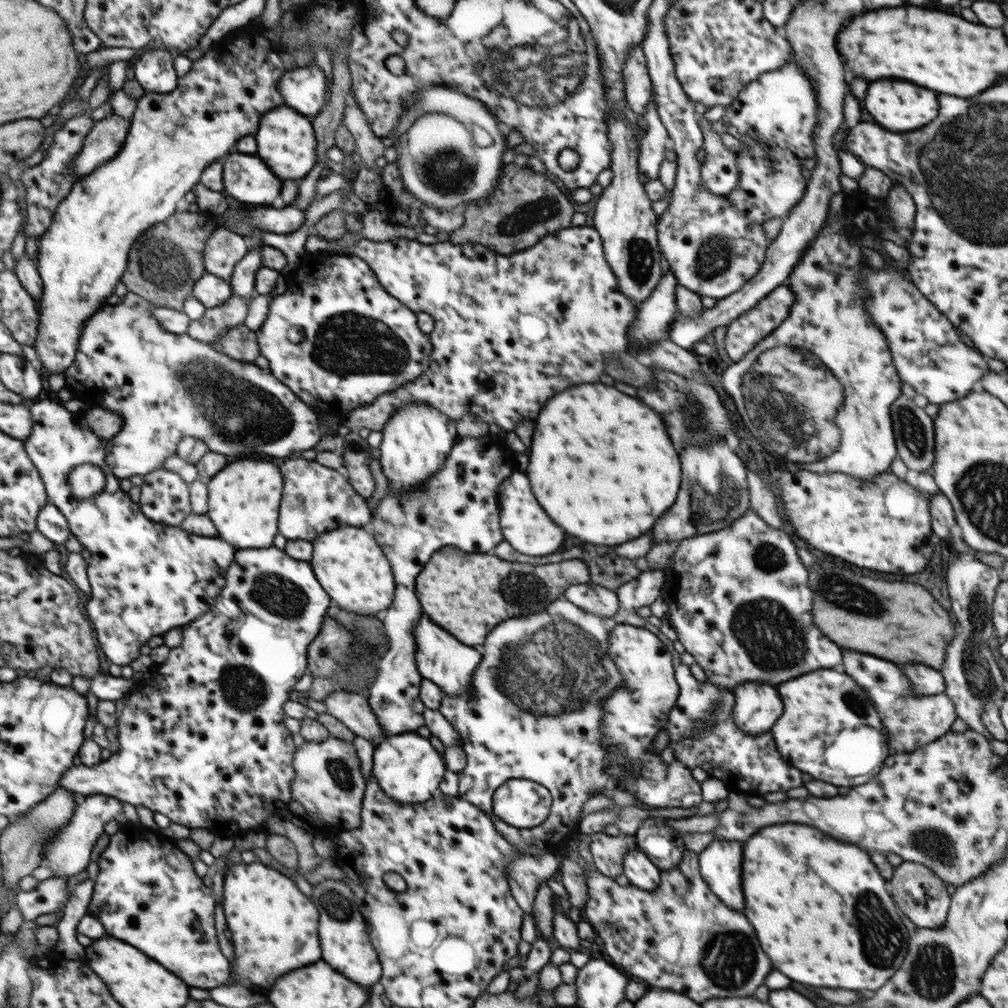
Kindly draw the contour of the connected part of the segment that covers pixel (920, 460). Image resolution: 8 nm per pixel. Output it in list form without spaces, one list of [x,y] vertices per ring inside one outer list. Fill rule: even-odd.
[[[900,395],[890,407],[898,457],[910,470],[930,472],[934,464],[934,426],[924,408]]]

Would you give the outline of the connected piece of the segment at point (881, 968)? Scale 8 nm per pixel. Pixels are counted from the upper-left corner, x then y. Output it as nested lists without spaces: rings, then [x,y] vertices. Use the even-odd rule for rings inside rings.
[[[804,824],[766,826],[743,842],[744,914],[754,926],[756,938],[772,964],[778,966],[778,970],[782,970],[790,980],[824,988],[876,991],[900,968],[909,949],[911,933],[899,916],[888,882],[880,875],[868,852],[856,848],[856,845],[838,842]],[[858,928],[882,928],[882,932],[890,934],[890,944],[884,934],[876,932],[876,948],[862,950],[862,930]]]

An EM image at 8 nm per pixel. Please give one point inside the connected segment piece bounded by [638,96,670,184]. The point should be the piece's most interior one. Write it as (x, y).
(651, 155)

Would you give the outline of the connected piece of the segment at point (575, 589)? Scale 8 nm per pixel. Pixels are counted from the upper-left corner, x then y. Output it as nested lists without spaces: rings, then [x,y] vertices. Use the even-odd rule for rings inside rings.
[[[592,582],[570,585],[563,596],[572,604],[596,615],[609,617],[618,611],[616,593]]]

